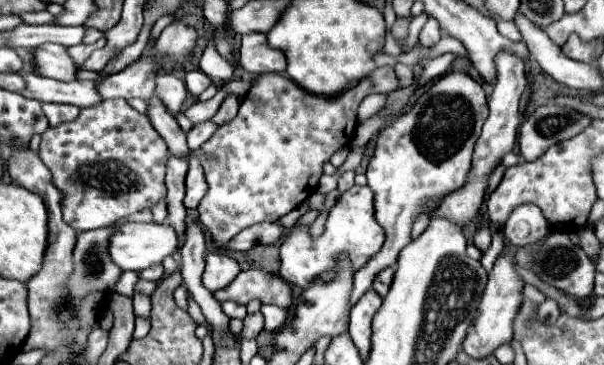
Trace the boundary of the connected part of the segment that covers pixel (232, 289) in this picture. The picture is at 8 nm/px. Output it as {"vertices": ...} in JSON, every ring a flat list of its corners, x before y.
{"vertices":[[247,269,247,271,241,271,231,285,219,289,213,293,217,301,237,301,241,305,245,305,247,301,251,299,259,299,263,305,277,305,281,309,289,309,293,305,293,293,291,293,291,287,263,271,263,269]]}

